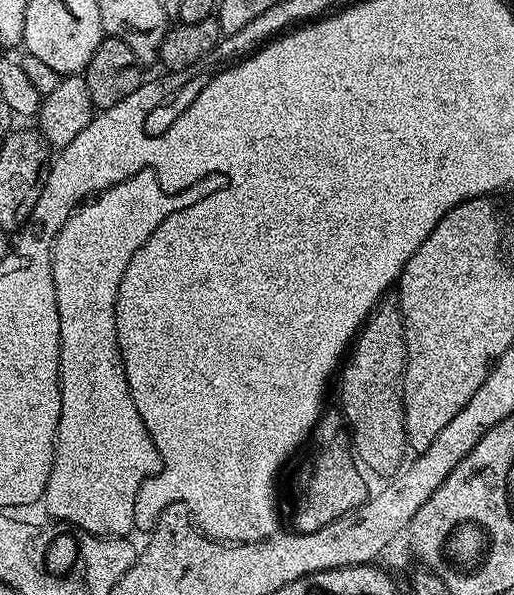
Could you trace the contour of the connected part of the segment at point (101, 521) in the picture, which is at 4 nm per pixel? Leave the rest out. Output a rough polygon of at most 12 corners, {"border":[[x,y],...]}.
{"border":[[146,169],[53,246],[61,412],[50,520],[130,534],[162,466],[117,344],[119,281],[171,213]]}

